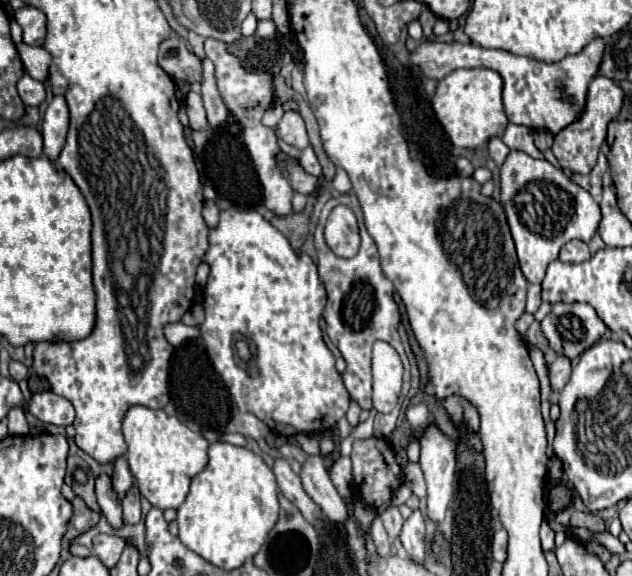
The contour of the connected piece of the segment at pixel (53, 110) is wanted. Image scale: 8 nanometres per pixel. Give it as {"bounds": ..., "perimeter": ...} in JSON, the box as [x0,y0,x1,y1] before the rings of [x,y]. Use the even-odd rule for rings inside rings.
{"bounds":[41,96,69,162],"perimeter":[[[55,96],[53,102],[47,106],[47,112],[43,116],[41,134],[43,134],[43,154],[55,162],[67,136],[69,128],[69,110],[63,96]]]}

